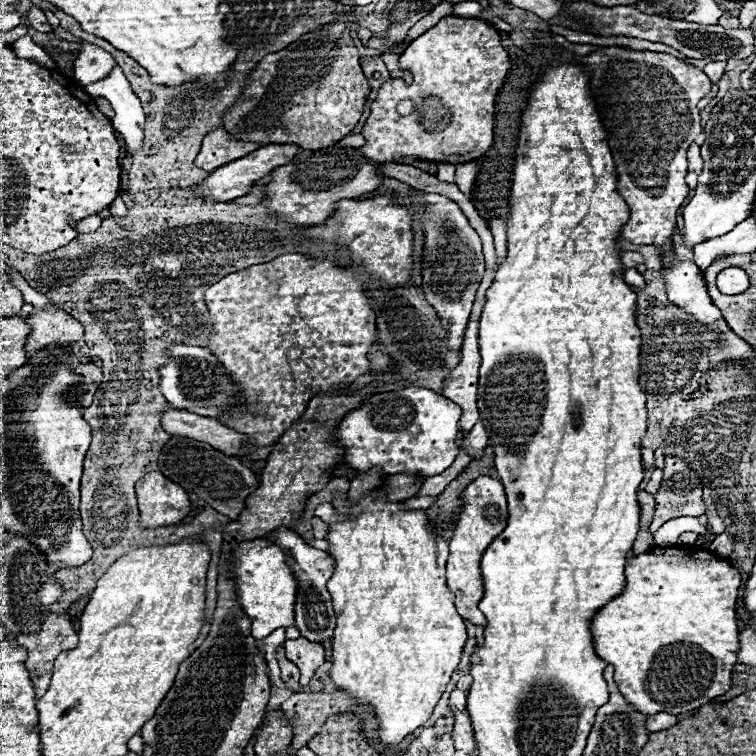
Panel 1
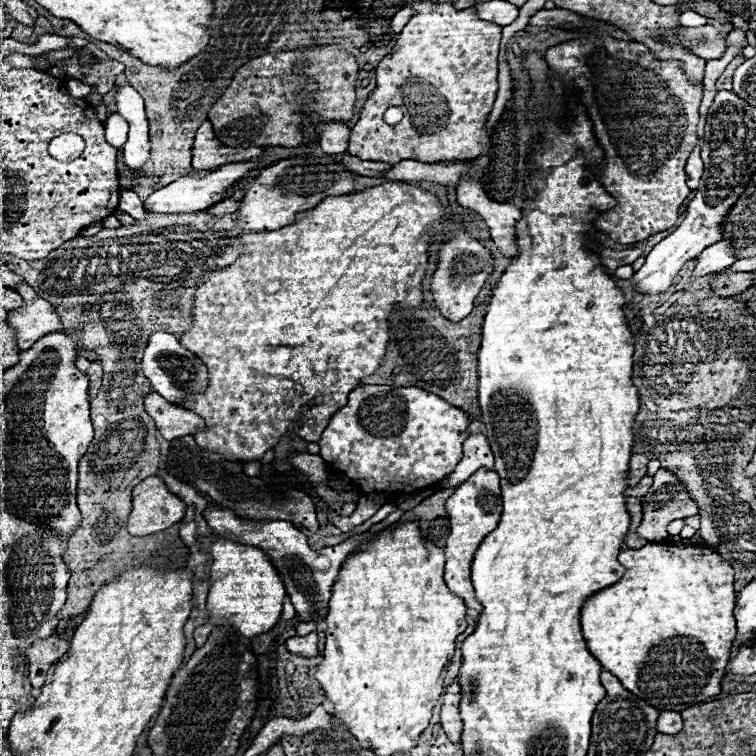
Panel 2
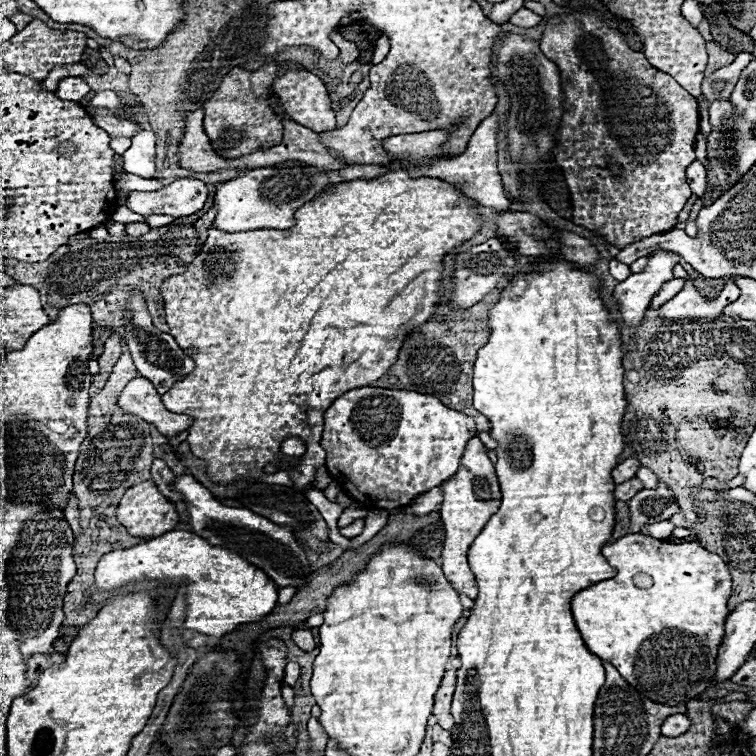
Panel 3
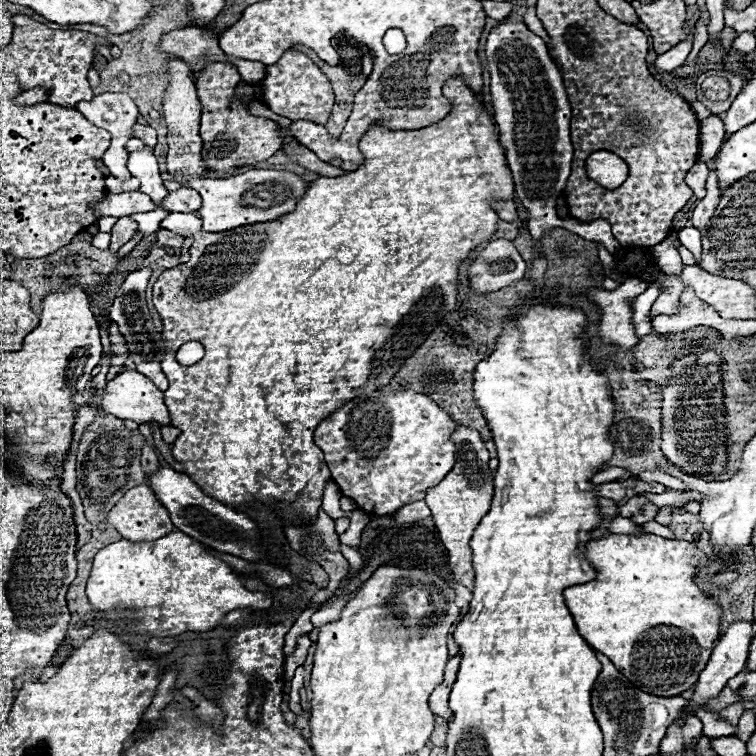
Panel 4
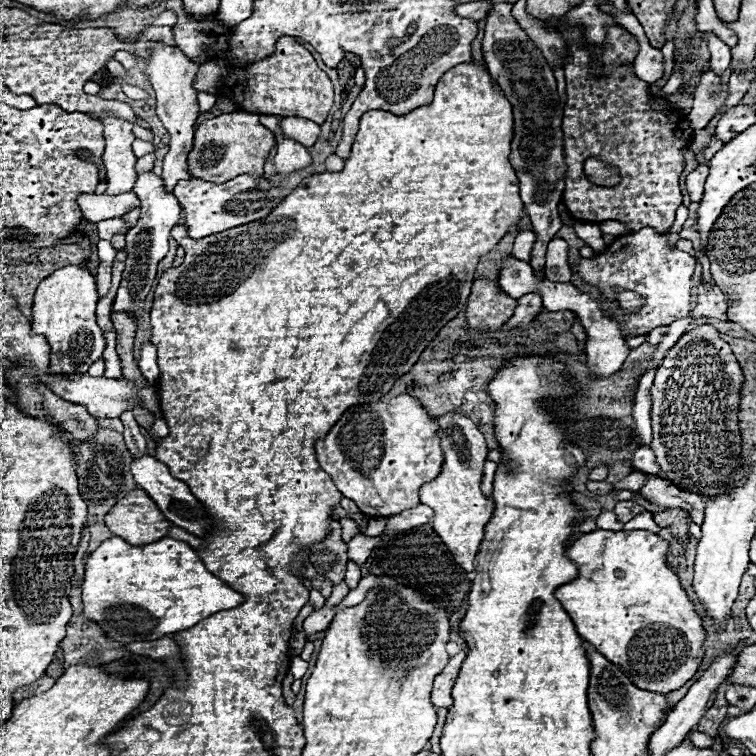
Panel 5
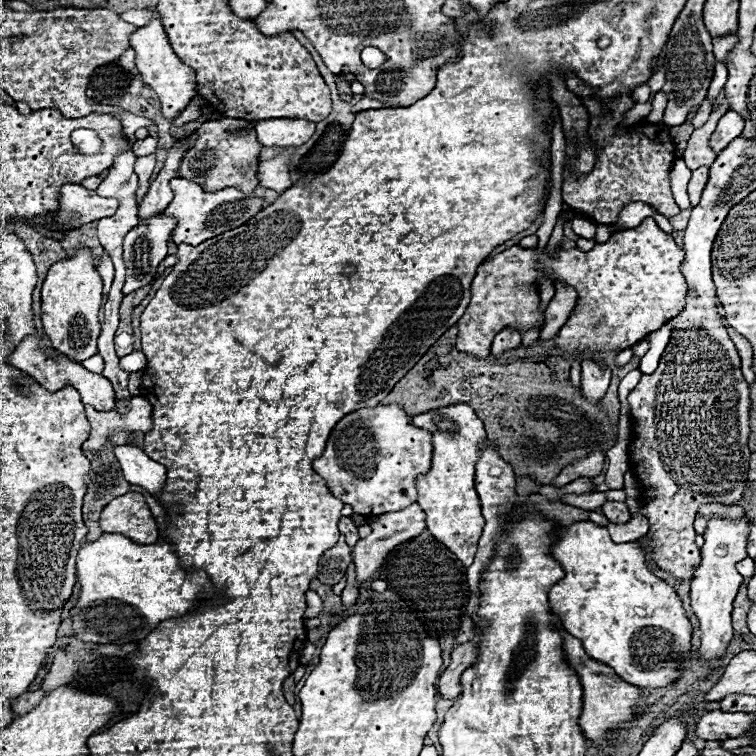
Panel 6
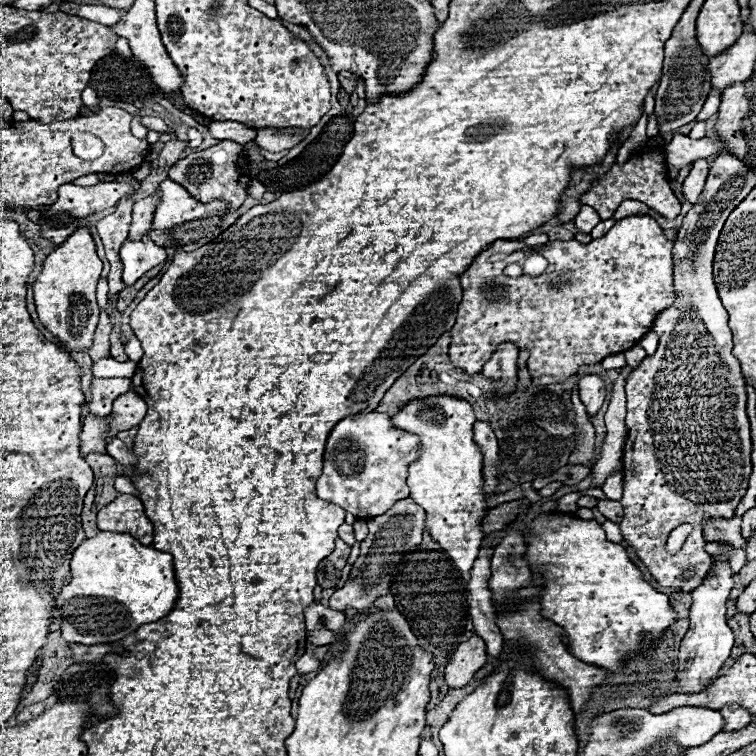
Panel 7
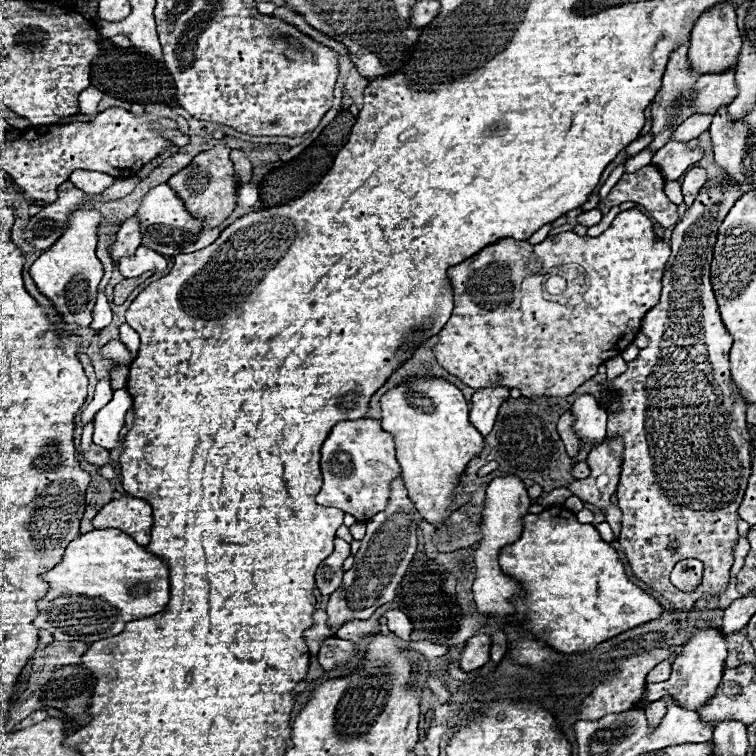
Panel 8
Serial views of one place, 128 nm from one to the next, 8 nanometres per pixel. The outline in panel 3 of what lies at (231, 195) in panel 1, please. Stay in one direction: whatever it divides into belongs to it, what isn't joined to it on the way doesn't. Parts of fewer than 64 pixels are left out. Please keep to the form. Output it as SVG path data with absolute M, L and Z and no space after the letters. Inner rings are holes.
M178 178L154 192L130 192L124 206L142 216L166 214L180 218L202 210L206 200L208 184L196 178Z

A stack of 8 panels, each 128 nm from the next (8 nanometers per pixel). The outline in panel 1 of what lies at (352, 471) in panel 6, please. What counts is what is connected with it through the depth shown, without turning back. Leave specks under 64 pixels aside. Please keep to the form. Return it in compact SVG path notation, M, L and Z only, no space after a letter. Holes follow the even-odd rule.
M410 386L396 392L374 394L366 404L344 416L344 420L336 428L336 436L338 436L338 444L346 446L344 464L348 464L354 470L370 470L374 466L380 466L386 474L408 472L418 476L434 476L434 474L442 474L458 454L458 446L454 444L460 428L458 418L460 418L460 406L456 402L432 390Z

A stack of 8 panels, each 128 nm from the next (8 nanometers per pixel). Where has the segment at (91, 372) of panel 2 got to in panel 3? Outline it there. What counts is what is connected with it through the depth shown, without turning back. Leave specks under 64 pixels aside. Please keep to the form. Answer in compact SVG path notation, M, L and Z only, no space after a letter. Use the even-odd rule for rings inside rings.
M114 334L114 336L110 336L106 340L104 352L98 358L100 370L98 370L98 374L94 374L94 382L92 382L98 390L106 384L106 380L108 380L108 376L112 372L112 366L116 364L116 360L120 358L120 354L122 354L122 350L120 350L120 338L118 338L118 334Z

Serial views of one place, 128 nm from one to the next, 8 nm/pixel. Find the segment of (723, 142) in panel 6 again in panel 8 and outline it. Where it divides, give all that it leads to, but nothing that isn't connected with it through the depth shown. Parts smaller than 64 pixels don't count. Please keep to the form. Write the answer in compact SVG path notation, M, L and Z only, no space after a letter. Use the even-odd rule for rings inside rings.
M668 142L666 146L662 146L660 150L656 150L652 164L656 164L660 168L660 172L664 174L664 178L670 180L678 180L692 164L696 164L702 158L702 150L696 148L688 148L686 142Z

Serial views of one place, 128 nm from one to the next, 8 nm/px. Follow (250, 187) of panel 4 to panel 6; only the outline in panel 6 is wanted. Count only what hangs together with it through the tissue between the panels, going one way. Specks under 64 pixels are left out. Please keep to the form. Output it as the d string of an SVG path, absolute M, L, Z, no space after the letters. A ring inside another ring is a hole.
M174 178L172 180L172 190L174 190L174 200L168 204L164 214L174 216L178 220L172 240L176 244L186 242L190 246L198 246L200 242L214 238L222 232L234 230L236 226L242 226L248 222L248 218L254 218L262 208L266 208L264 198L258 198L256 194L240 194L236 188L224 188L218 192L204 192L200 184L184 178Z

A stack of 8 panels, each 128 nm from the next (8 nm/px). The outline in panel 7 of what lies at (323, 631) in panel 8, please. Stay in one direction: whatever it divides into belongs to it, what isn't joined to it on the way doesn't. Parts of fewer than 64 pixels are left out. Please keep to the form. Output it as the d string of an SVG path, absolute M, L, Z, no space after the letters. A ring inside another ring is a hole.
M312 602L306 610L306 630L318 630L318 628L328 628L328 630L340 630L344 624L344 612L332 610L328 606L322 606L320 602ZM308 644L306 654L296 662L296 670L298 670L298 674L308 674L308 672L318 670L318 660L314 660L314 658L312 658L312 650L314 650L314 648L316 648L316 646Z

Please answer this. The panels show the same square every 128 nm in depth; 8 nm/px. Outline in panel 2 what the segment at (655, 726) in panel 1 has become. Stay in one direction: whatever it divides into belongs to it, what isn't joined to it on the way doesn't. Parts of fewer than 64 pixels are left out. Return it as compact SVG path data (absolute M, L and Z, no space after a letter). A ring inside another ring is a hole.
M660 712L660 718L656 722L656 730L664 734L676 734L682 730L682 718L678 712Z

